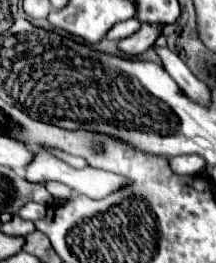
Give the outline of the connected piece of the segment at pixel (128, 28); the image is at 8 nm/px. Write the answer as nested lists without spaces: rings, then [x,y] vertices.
[[[129,19],[129,21],[121,21],[117,25],[113,25],[113,29],[109,29],[109,33],[105,35],[107,39],[113,39],[113,41],[119,41],[119,39],[125,39],[129,35],[133,35],[137,29],[139,29],[139,21],[137,19]]]

